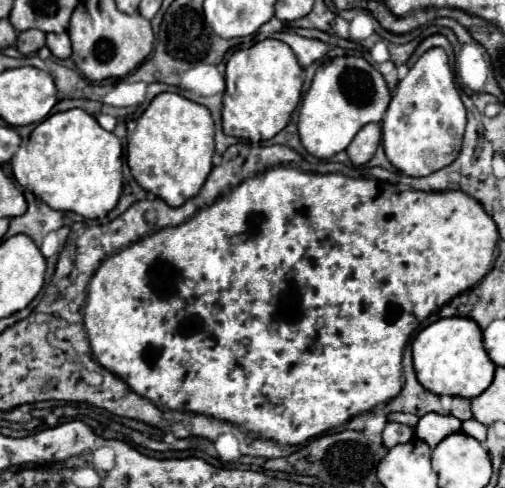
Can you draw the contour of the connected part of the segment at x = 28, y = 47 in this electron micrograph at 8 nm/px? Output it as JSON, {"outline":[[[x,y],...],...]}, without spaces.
{"outline":[[[26,30],[18,34],[16,46],[22,54],[34,54],[44,46],[44,42],[46,42],[46,34],[42,30]]]}

